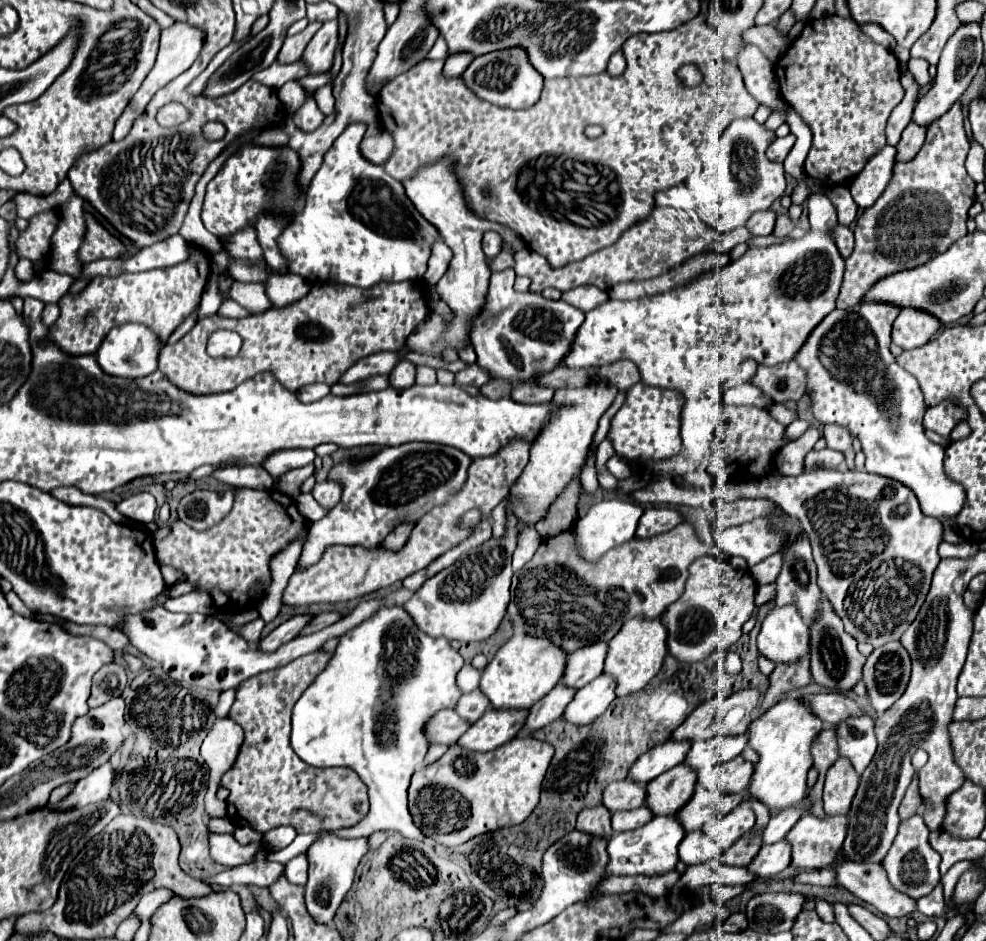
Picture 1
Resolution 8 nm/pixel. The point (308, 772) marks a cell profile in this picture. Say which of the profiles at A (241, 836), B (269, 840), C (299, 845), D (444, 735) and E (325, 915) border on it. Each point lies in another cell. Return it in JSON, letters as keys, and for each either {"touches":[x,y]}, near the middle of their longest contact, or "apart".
{"A":{"touches":[252,828]},"B":{"touches":[283,825]},"C":{"touches":[307,832]},"D":"apart","E":{"touches":[325,829]}}

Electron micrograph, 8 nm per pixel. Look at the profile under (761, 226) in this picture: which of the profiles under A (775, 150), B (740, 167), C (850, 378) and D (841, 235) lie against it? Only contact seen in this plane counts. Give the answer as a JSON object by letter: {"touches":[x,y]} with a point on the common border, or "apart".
{"A":"apart","B":{"touches":[753,213]},"C":"apart","D":"apart"}

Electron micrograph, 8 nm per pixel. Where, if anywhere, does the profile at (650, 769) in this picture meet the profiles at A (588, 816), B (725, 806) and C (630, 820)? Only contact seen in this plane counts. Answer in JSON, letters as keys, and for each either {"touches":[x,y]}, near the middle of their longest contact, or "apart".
{"A":"apart","B":"apart","C":"apart"}

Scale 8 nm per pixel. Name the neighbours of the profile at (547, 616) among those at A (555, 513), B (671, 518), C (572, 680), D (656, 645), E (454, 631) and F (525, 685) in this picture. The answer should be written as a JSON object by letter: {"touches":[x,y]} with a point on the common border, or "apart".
{"A":{"touches":[556,534]},"B":{"touches":[659,533]},"C":{"touches":[586,645]},"D":{"touches":[628,619]},"E":{"touches":[510,592]},"F":{"touches":[544,638]}}

